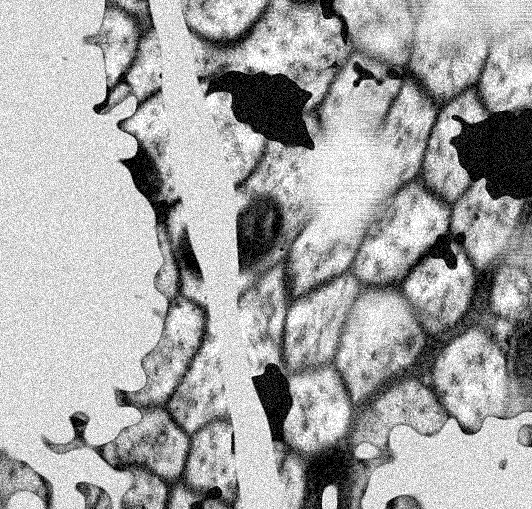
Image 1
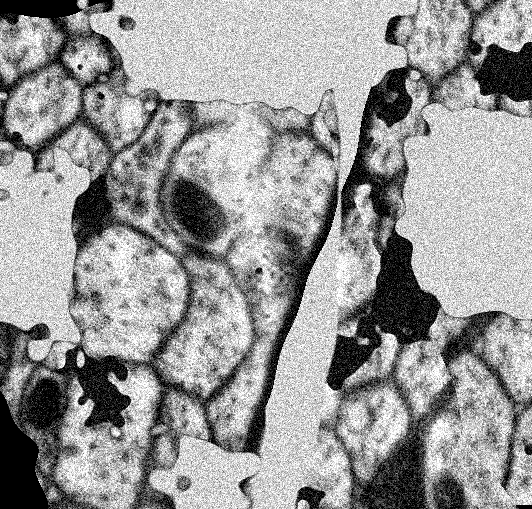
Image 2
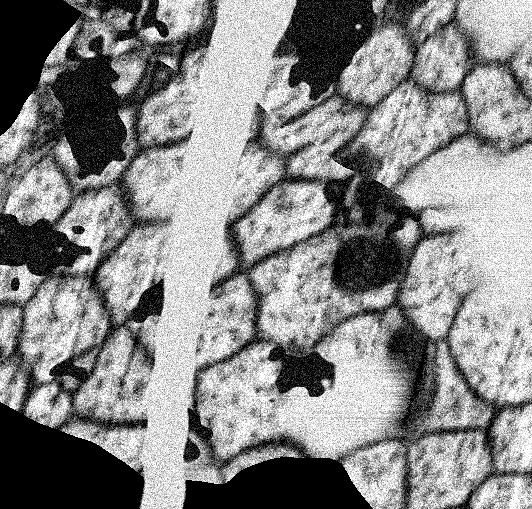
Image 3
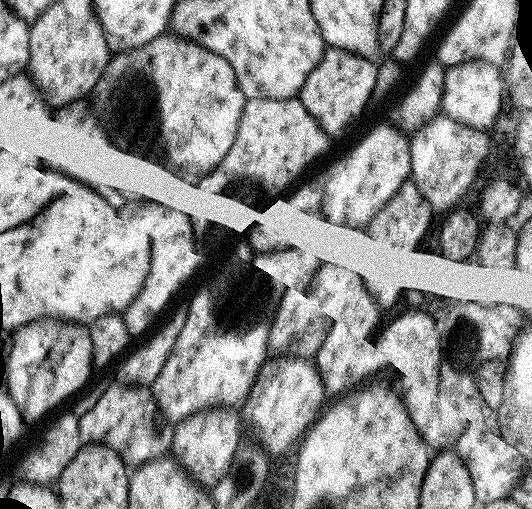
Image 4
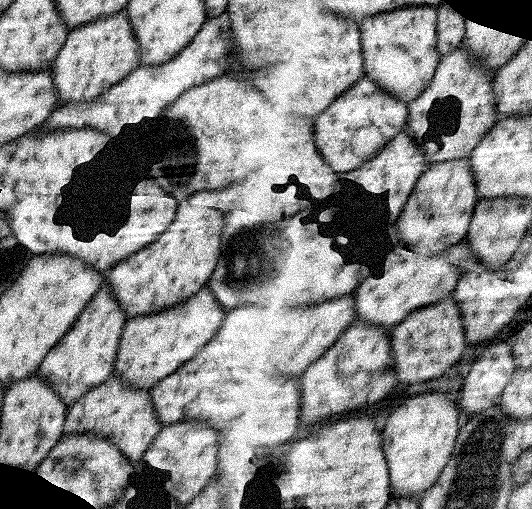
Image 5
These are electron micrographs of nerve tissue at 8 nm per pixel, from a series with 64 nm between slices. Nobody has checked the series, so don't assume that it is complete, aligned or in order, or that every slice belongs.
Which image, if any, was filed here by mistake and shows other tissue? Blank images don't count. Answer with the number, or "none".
none

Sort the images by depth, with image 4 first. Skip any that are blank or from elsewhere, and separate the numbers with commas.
4, 3, 1, 5, 2

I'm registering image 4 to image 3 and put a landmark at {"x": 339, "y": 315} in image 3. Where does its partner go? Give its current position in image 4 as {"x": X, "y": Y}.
{"x": 237, "y": 154}

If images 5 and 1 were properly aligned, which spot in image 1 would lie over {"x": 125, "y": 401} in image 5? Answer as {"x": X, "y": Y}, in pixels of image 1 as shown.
{"x": 147, "y": 433}

